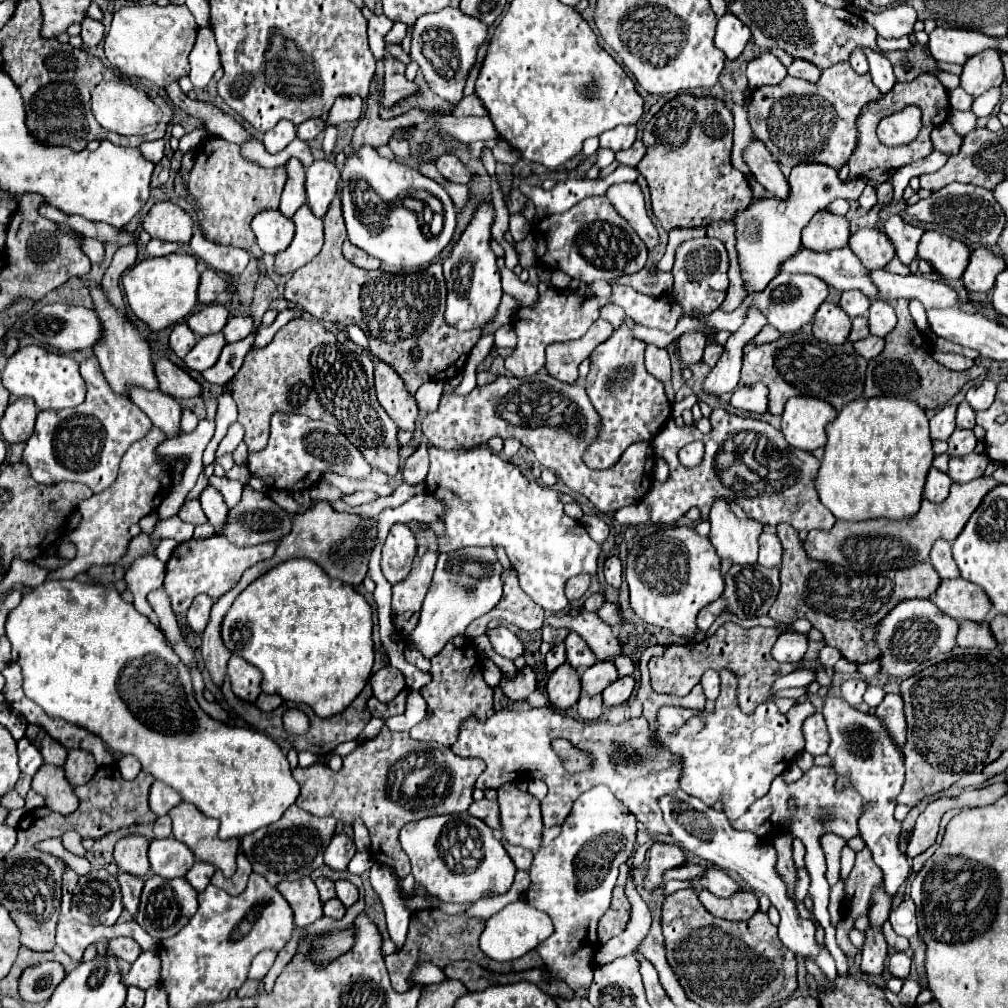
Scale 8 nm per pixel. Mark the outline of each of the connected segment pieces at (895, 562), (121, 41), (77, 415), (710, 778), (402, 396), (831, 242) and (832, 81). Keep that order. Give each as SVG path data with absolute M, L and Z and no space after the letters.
M977 477L969 483L953 483L951 493L945 501L931 503L923 499L919 513L903 521L889 521L889 519L869 519L859 523L837 521L829 531L809 531L807 555L817 561L835 563L841 567L857 567L865 571L913 567L929 557L929 551L937 539L947 539L951 543L969 521L969 515L973 515L973 511L979 507L981 499L995 485L999 485L999 481L991 477Z
M130 4L115 11L105 37L105 57L111 67L127 77L147 79L165 89L169 83L189 75L189 53L197 37L197 23L185 5Z
M95 357L81 363L81 376L87 383L85 401L75 409L39 411L35 433L23 451L23 461L29 465L37 483L55 485L59 481L77 481L99 493L115 481L123 453L151 429L151 421L131 399L117 395L109 387Z
M721 671L721 695L715 701L715 711L713 713L697 713L691 709L681 709L681 707L661 707L659 709L659 729L657 739L661 741L663 747L673 751L675 755L681 757L683 761L683 775L679 779L681 789L687 795L693 795L701 799L705 805L713 805L719 801L725 803L725 815L729 821L739 819L751 803L755 803L759 797L763 797L769 791L771 781L779 776L783 771L779 771L779 763L789 765L797 753L801 753L803 745L803 721L816 712L815 707L809 699L803 705L791 707L787 715L781 715L775 703L767 701L755 709L753 715L745 715L739 705L737 705L737 677L731 671Z
M383 361L375 365L375 391L381 407L397 423L397 427L413 433L419 411L415 397L409 395L401 377Z
M821 209L811 221L809 227L801 233L801 243L813 251L831 251L847 247L849 241L849 221L841 215L833 215L827 209Z
M837 63L825 69L817 83L787 75L781 85L767 85L753 91L747 109L749 125L781 165L825 163L839 171L857 147L857 117L861 109L877 101L879 95L881 91L877 91L869 73L859 75L849 63Z

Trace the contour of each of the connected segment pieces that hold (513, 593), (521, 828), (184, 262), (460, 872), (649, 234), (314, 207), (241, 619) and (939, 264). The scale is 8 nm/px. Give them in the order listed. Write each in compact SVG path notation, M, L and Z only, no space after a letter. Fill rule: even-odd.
M509 569L503 571L501 575L503 579L503 597L501 601L485 615L475 619L465 635L469 637L479 637L481 633L485 633L485 627L489 621L493 619L503 619L511 625L517 625L523 631L537 631L543 625L543 611L537 603L533 603L533 599L529 599L529 595L525 595L519 587L519 579L517 579L517 571Z
M505 783L499 789L499 807L503 839L537 853L543 833L539 801L531 793L521 791L515 783Z
M171 253L165 257L145 259L123 275L121 283L127 295L127 303L137 319L141 319L151 331L161 331L169 325L183 321L197 305L199 273L195 269L195 263L197 261L193 255Z
M457 815L427 817L421 821L407 823L401 829L399 839L401 839L403 851L411 859L411 871L415 875L415 881L421 883L431 895L435 895L437 899L441 899L445 903L467 903L467 901L475 903L483 897L503 895L513 885L513 877L517 871L515 863L509 859L501 841L493 835L493 829L487 827L481 819L477 821L473 817L465 819L465 817L457 817Z
M619 183L607 191L607 199L613 203L617 213L627 219L627 223L637 231L637 235L647 243L647 249L659 245L659 233L645 211L643 193L637 183Z
M319 159L313 161L311 167L307 167L307 205L317 215L323 217L329 209L329 203L337 195L337 183L339 183L339 169L333 161Z
M289 559L239 593L221 623L221 639L233 655L243 657L263 673L261 687L265 693L277 693L285 701L305 703L313 707L319 717L333 717L363 691L371 675L371 629L371 607L361 593L339 579L331 579L311 559Z
M925 231L919 243L919 259L925 259L943 279L959 279L969 263L969 247L939 231Z

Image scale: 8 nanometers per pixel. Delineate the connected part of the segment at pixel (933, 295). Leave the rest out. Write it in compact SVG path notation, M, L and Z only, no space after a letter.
M877 269L877 271L871 271L869 273L873 283L877 285L881 297L885 301L895 301L899 297L905 297L905 299L919 299L923 303L925 309L933 309L933 307L961 307L969 313L981 313L989 319L995 319L995 309L991 307L991 303L987 303L983 309L979 307L973 307L971 303L959 303L957 299L957 293L945 285L945 283L939 283L939 281L929 281L921 275L893 275L885 269Z

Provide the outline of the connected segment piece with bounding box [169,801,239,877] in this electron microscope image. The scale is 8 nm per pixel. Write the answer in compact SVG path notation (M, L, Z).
M185 801L179 803L177 807L173 807L169 811L169 817L173 821L173 837L177 837L181 843L185 843L199 861L215 865L217 869L223 871L225 877L233 875L233 871L235 871L235 857L237 857L237 849L239 849L239 839L221 841L217 837L217 831L219 831L219 821L217 819L205 817L193 803L185 803Z

